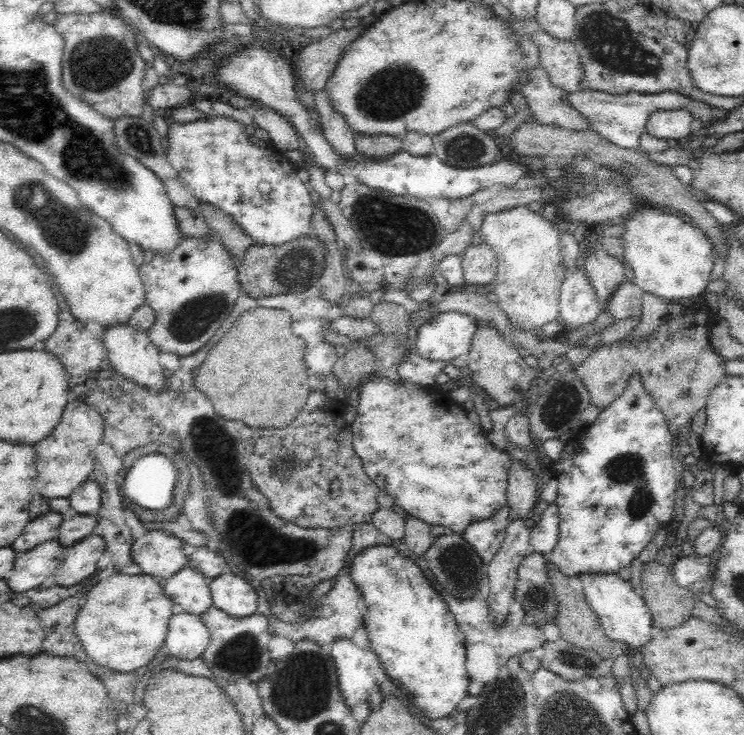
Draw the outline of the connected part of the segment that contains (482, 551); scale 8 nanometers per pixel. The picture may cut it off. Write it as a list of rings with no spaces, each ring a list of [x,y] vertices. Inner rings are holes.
[[[507,504],[504,508],[500,508],[500,512],[495,512],[492,518],[474,522],[462,532],[466,542],[474,547],[485,563],[490,562],[500,548],[509,522],[508,516],[510,516],[510,508]]]

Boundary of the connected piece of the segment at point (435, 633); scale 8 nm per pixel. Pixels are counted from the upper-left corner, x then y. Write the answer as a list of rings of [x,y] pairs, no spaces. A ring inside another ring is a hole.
[[[390,545],[362,547],[352,558],[349,572],[351,582],[361,592],[366,606],[365,622],[370,648],[378,655],[387,674],[400,690],[408,690],[408,704],[416,704],[420,712],[430,718],[446,716],[468,690],[464,637],[460,634],[457,620],[449,610],[448,603],[430,585],[420,566],[410,556],[400,554],[396,547]]]

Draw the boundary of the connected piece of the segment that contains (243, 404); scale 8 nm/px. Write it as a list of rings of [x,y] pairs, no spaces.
[[[253,308],[234,321],[226,336],[212,346],[193,377],[195,388],[213,404],[216,416],[234,422],[242,420],[253,430],[254,426],[284,428],[292,424],[311,394],[306,378],[307,366],[302,360],[306,352],[305,342],[294,334],[292,324],[292,316],[287,310]]]

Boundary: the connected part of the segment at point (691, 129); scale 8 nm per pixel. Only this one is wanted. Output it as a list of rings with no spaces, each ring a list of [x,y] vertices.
[[[686,108],[659,110],[649,116],[647,133],[658,139],[690,137],[698,128],[698,117]]]

